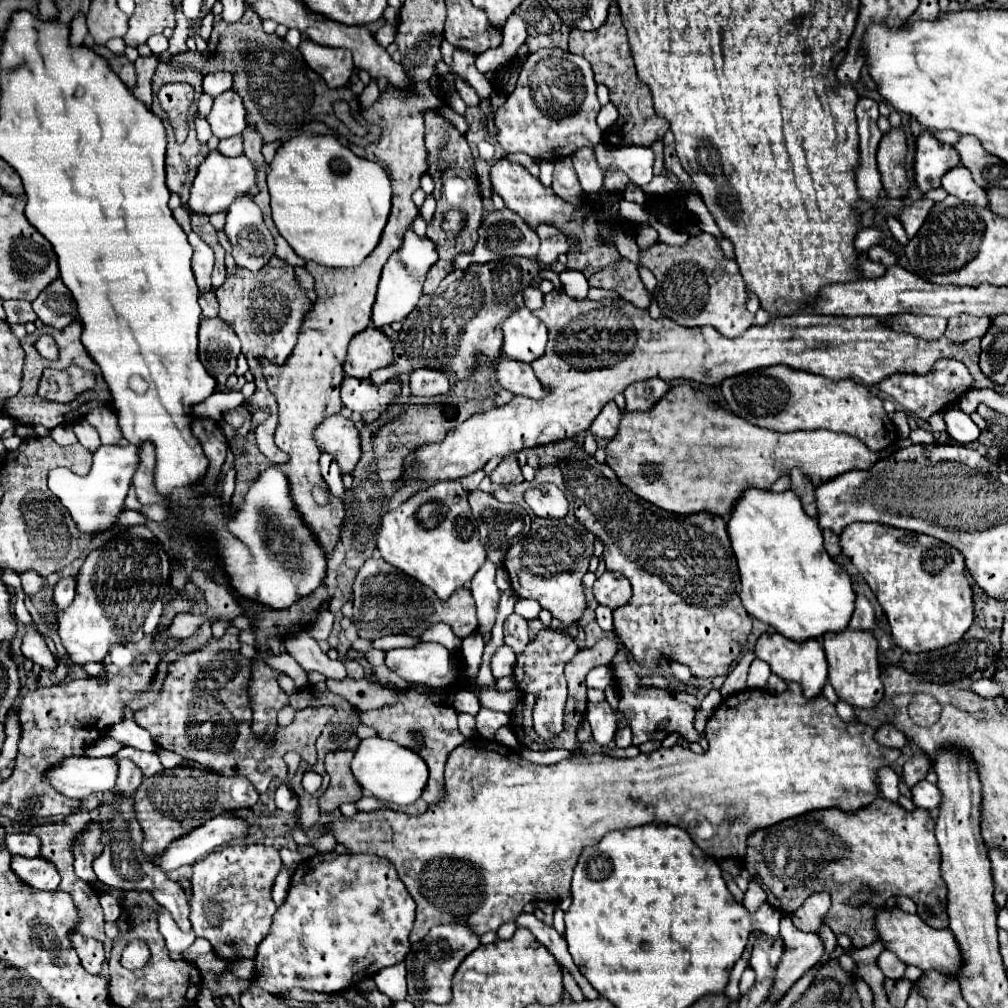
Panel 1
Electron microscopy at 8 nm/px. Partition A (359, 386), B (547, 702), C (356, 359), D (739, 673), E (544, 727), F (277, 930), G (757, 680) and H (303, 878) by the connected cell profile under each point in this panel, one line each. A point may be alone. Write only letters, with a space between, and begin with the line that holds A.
A
B E
C
D
F H
G

